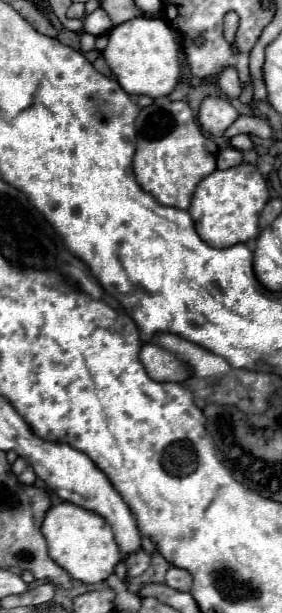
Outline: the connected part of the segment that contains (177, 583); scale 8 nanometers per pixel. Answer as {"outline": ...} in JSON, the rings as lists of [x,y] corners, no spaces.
{"outline":[[[171,567],[165,575],[165,583],[177,591],[189,591],[191,589],[191,575],[185,571],[185,569],[179,569],[179,567]]]}

